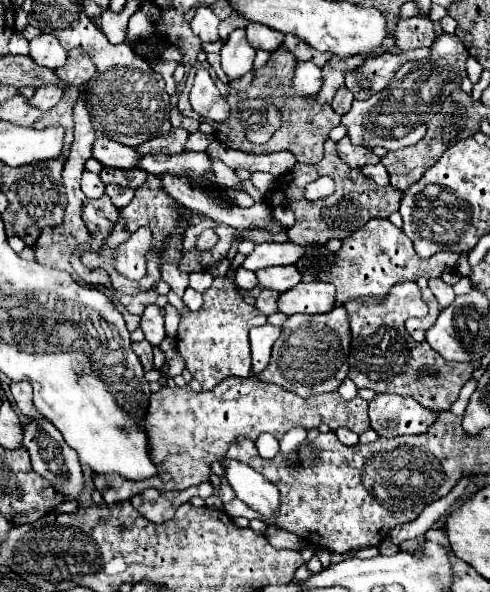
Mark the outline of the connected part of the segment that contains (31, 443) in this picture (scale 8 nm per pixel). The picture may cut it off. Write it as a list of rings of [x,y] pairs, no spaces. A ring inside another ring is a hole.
[[[32,420],[28,426],[24,426],[24,448],[30,452],[32,458],[32,468],[34,472],[38,472],[40,476],[44,476],[58,492],[64,492],[68,500],[78,500],[80,492],[82,492],[82,468],[78,462],[78,454],[76,450],[72,450],[60,430],[48,422],[48,420]]]

